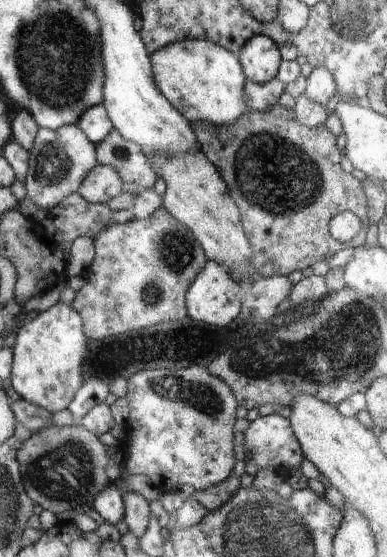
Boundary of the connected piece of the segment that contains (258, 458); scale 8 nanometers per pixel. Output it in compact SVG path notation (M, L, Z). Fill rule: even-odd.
M266 415L256 418L252 421L245 433L245 447L248 461L254 462L256 468L266 470L266 472L275 472L287 478L290 476L290 470L300 467L302 462L302 448L298 442L292 424L282 415Z

